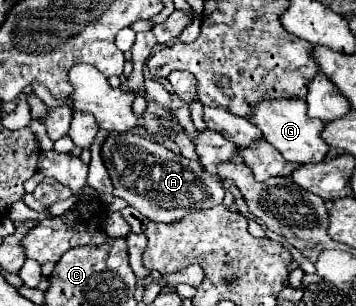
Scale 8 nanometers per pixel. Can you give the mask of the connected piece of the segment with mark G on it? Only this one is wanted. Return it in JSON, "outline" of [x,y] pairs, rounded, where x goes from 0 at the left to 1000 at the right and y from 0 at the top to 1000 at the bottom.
{"outline":[[[784,317],[739,324],[711,350],[699,395],[739,428],[744,461],[756,461],[806,526],[846,533],[846,539],[851,533],[890,533],[924,493],[924,474],[907,467],[907,454],[896,448],[913,402],[896,389],[862,382],[857,324],[784,324]]]}

